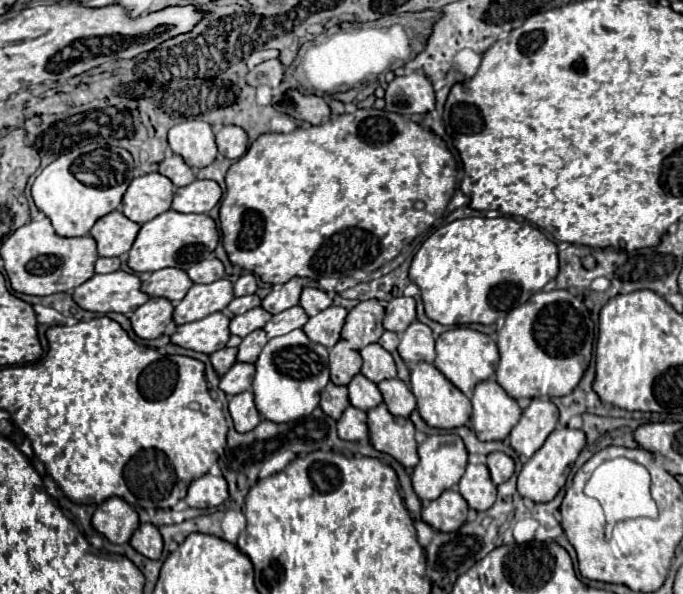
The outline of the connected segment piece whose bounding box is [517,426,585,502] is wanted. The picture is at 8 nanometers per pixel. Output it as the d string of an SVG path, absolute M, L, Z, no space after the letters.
M559 426L557 430L553 430L545 440L545 444L523 464L517 478L517 492L523 498L529 498L533 502L551 502L557 496L557 492L565 486L571 466L577 460L583 446L585 446L583 430L571 430L565 426Z

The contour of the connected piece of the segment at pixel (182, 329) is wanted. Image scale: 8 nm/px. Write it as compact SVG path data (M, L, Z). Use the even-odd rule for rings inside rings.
M223 312L209 314L203 320L177 326L177 332L171 336L171 342L203 354L213 354L225 348L229 340L229 318Z

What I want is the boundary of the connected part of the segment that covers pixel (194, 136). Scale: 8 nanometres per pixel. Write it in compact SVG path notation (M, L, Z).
M185 120L173 126L169 130L169 146L191 168L205 168L217 158L215 134L201 120Z

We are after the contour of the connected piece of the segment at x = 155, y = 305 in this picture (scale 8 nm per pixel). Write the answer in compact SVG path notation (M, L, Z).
M149 298L131 314L133 332L143 340L159 338L165 332L165 326L171 322L173 304L165 298Z

